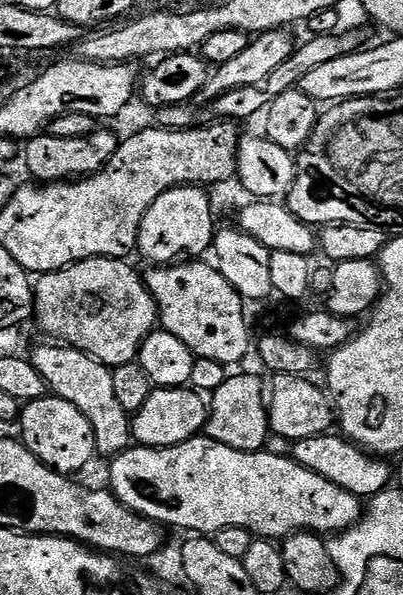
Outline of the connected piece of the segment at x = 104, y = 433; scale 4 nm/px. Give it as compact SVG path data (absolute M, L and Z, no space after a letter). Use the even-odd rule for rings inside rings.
M66 344L47 345L51 346L39 346L29 354L29 361L46 378L50 393L61 400L69 400L69 404L73 404L73 408L79 409L81 416L89 420L93 428L96 455L104 454L104 459L110 460L126 452L133 442L133 418L125 412L125 408L121 408L117 400L113 389L112 367L89 357L84 350L75 350Z

